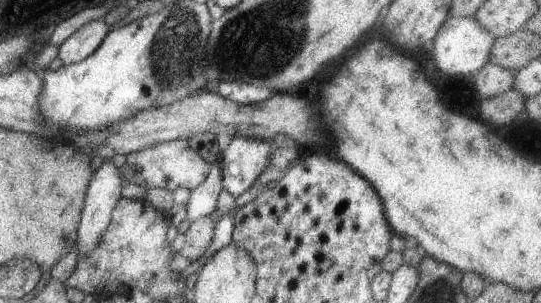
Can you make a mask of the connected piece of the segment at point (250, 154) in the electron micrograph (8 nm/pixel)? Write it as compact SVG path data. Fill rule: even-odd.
M237 136L220 156L223 190L238 197L254 186L258 176L271 166L272 141Z

